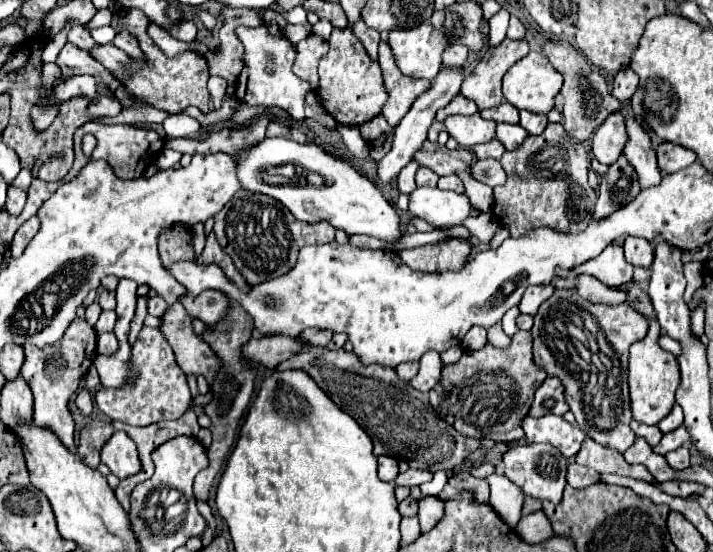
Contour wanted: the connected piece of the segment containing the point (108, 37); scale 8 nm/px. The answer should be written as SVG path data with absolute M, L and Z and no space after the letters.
M101 27L101 29L91 29L89 31L91 33L91 37L95 39L95 43L111 43L113 41L113 37L115 37L115 31L111 29L111 27Z

